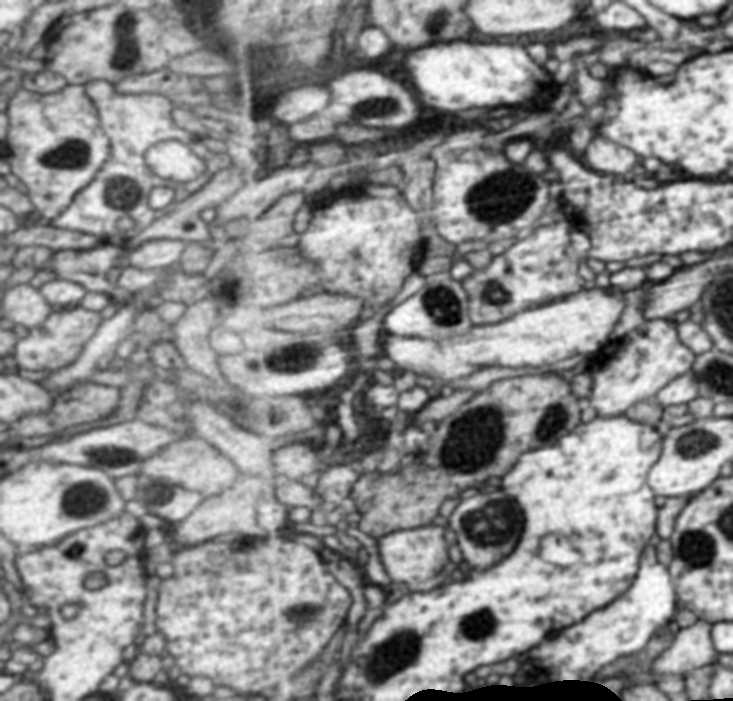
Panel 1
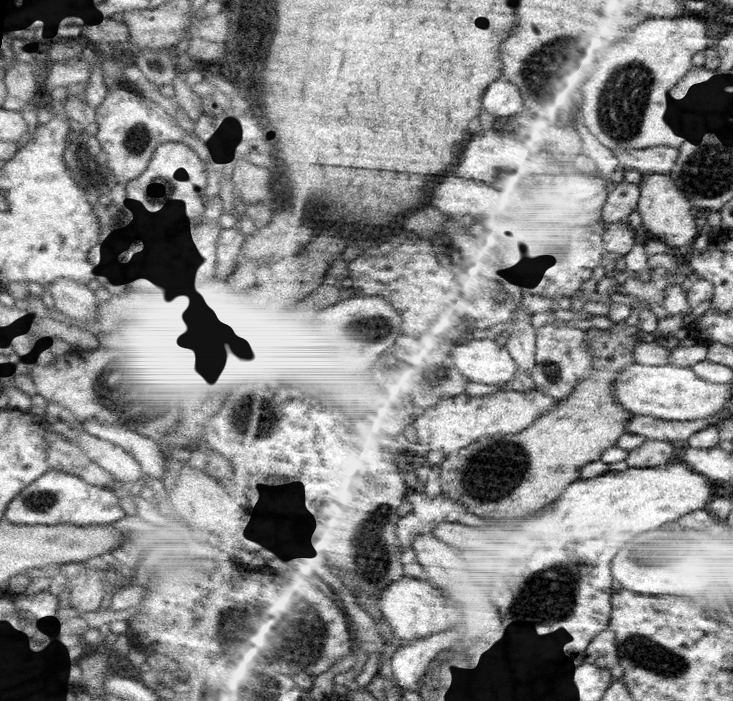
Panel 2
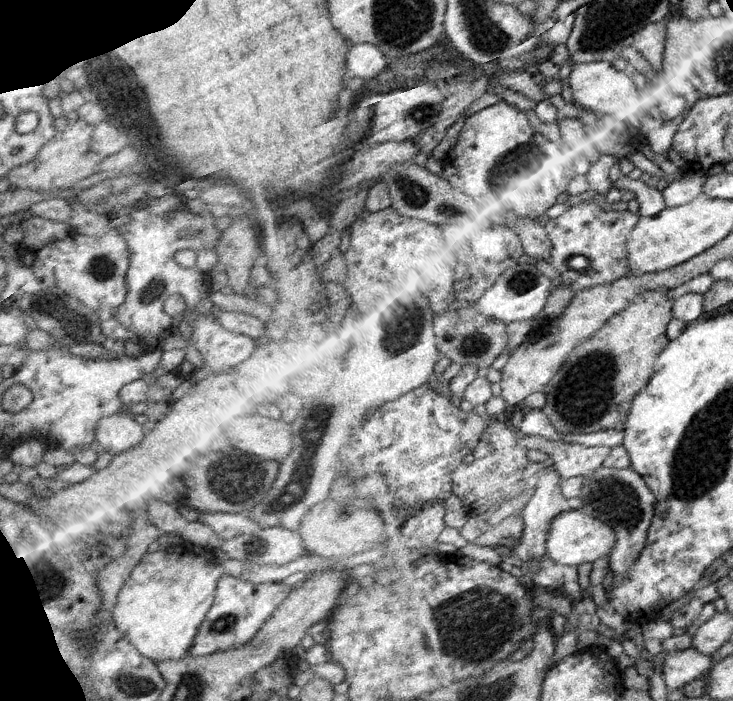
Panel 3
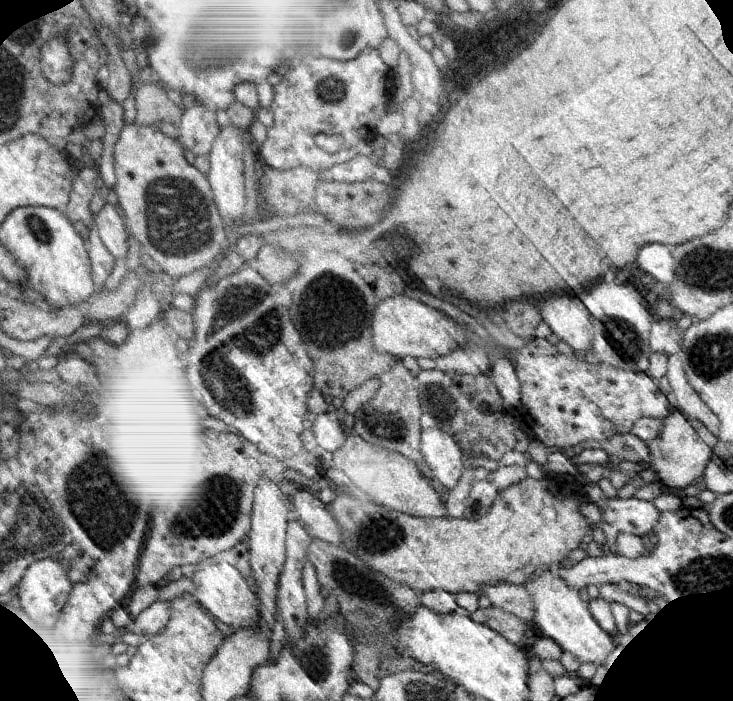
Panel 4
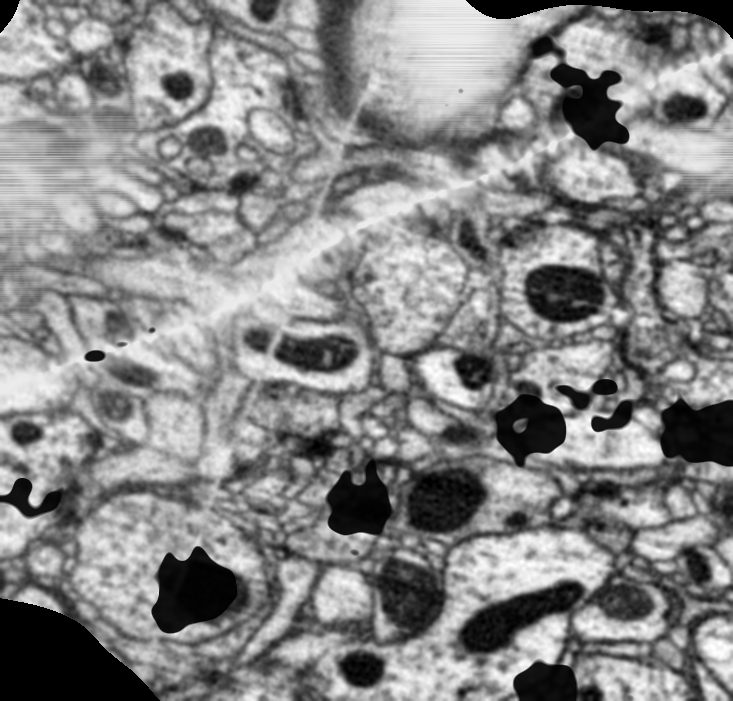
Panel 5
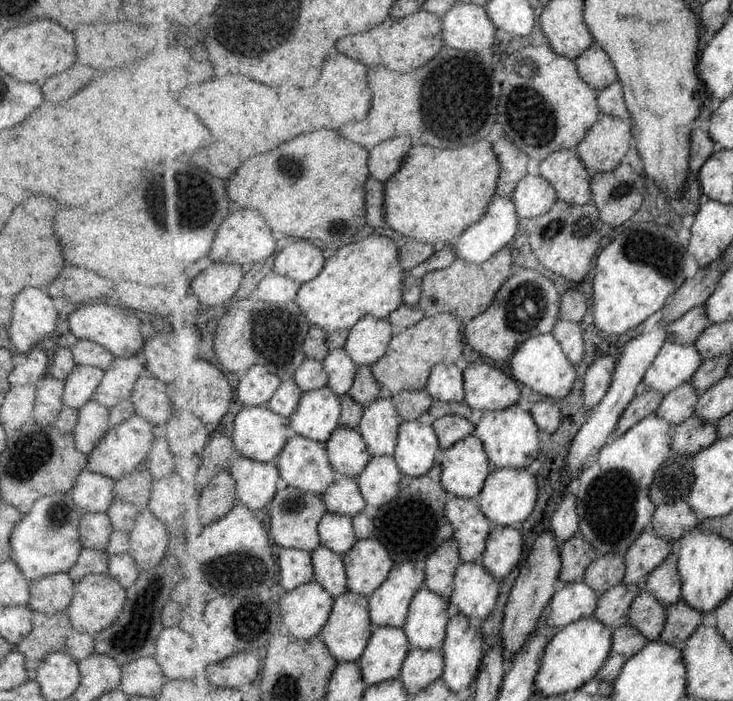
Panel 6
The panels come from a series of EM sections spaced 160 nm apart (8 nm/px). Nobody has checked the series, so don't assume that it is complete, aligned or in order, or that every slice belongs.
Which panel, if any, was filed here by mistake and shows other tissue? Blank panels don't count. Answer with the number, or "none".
6

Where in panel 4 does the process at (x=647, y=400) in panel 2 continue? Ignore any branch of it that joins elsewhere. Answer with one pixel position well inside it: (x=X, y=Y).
(x=562, y=615)

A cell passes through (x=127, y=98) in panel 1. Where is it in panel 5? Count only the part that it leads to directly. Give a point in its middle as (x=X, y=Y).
(x=245, y=77)

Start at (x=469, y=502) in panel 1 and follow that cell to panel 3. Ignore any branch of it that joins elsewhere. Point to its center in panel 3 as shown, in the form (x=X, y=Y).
(x=623, y=498)

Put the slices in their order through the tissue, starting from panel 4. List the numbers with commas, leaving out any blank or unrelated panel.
4, 2, 3, 5, 1

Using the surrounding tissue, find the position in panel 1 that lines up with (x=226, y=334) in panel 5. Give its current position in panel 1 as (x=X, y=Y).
(x=217, y=377)

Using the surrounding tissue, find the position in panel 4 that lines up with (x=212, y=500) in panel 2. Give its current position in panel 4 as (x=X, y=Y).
(x=162, y=348)

